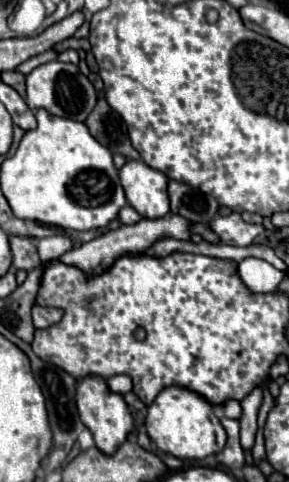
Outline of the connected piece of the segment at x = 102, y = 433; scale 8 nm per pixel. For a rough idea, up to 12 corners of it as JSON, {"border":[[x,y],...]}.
{"border":[[100,377],[76,387],[80,421],[112,455],[134,429],[122,395]]}

